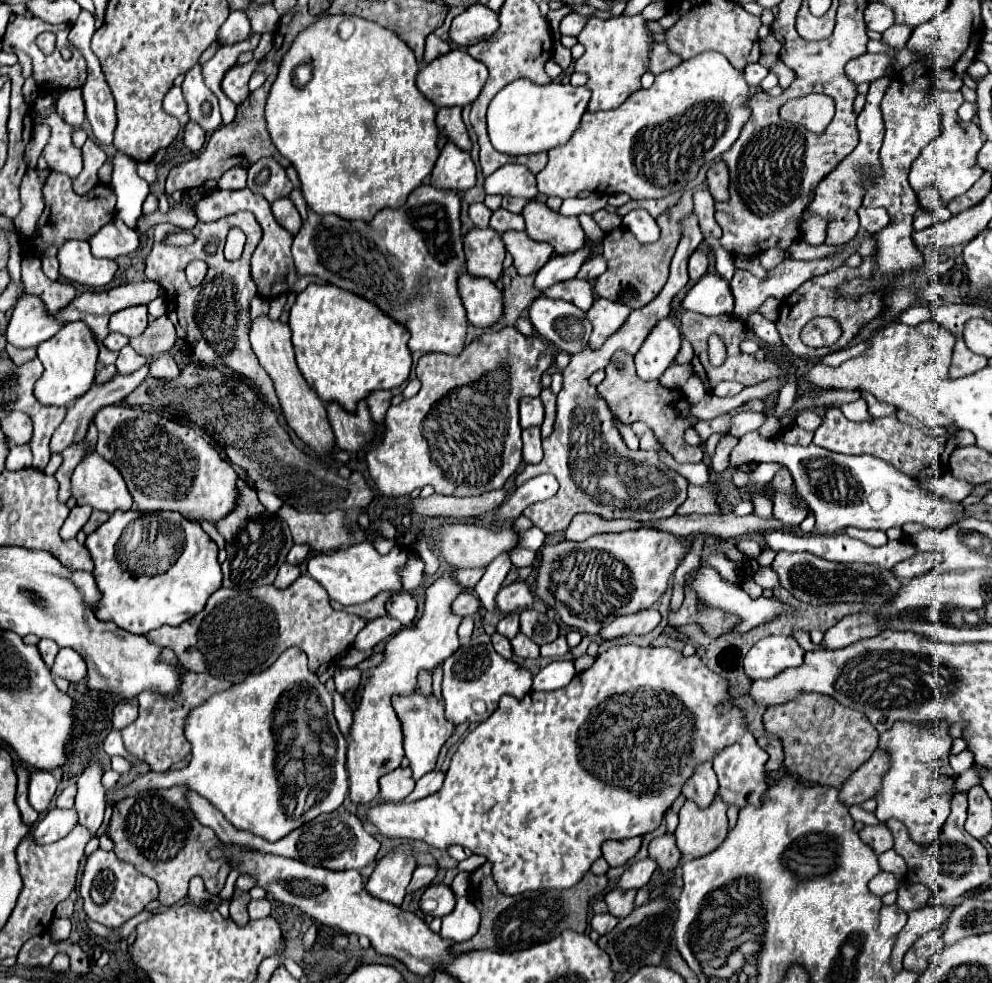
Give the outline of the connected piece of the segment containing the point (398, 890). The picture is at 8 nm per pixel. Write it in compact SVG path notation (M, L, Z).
M397 846L381 862L377 862L377 868L373 870L365 890L389 904L401 906L405 888L415 868L417 864L413 860L413 850L409 846Z

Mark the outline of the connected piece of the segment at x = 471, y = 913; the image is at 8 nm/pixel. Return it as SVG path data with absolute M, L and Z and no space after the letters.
M459 898L455 910L443 918L441 934L449 934L453 940L469 940L477 934L481 914L469 898Z

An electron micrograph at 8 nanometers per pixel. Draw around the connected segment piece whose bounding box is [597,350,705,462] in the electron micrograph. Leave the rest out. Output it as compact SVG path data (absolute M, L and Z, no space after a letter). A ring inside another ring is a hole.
M622 350L614 354L611 362L607 364L605 372L607 372L607 376L597 386L597 390L601 392L601 396L609 404L611 412L619 420L625 424L645 422L677 462L701 462L703 460L703 456L705 456L703 448L701 446L689 446L683 440L685 430L693 428L699 420L691 414L691 404L685 400L685 394L681 392L681 388L669 390L669 388L661 386L659 382L643 382L637 376L634 357ZM618 363L625 365L625 372L619 372L615 368Z

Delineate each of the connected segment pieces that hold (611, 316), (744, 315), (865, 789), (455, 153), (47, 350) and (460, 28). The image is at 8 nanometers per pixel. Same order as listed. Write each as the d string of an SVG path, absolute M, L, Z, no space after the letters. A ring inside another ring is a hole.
M599 298L587 312L587 318L593 324L593 334L589 340L591 348L599 348L611 334L615 334L627 320L631 308L621 302Z
M847 246L843 252L839 254L833 254L833 256L827 256L827 258L819 258L819 260L811 260L811 262L803 262L803 260L793 260L793 258L785 258L781 264L777 264L775 268L771 268L767 272L765 278L755 278L751 272L747 270L737 270L733 280L731 280L731 290L733 290L733 296L735 296L735 310L733 314L739 318L739 320L747 320L749 314L753 314L757 310L757 306L761 306L767 298L775 296L775 298L789 298L803 282L815 278L815 276L821 276L821 274L827 274L827 272L833 272L835 268L843 266L845 260L855 254L855 246Z
M877 748L869 762L865 762L853 776L843 784L839 798L845 806L861 804L873 798L881 788L881 776L889 770L889 754L883 748Z
M447 142L431 172L431 184L437 188L465 192L475 186L475 174L477 168L473 164L471 152L465 152L453 142Z
M81 322L65 324L53 338L41 342L37 352L39 352L39 360L45 366L43 376L35 384L35 398L41 404L69 406L95 384L99 348L93 340L93 332L87 328L87 324L81 324Z
M483 4L469 6L463 14L453 18L449 36L459 46L471 46L483 38L489 38L499 28L499 18Z

